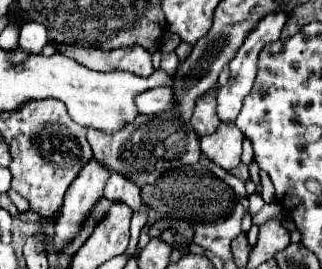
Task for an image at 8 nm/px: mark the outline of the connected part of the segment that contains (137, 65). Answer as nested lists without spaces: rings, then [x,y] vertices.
[[[54,44],[56,50],[70,58],[74,58],[78,64],[98,70],[98,72],[114,72],[124,70],[132,72],[136,76],[150,76],[154,72],[152,68],[152,56],[142,46],[126,46],[120,50],[98,50],[98,48],[82,48],[82,46],[70,46],[70,44]]]

